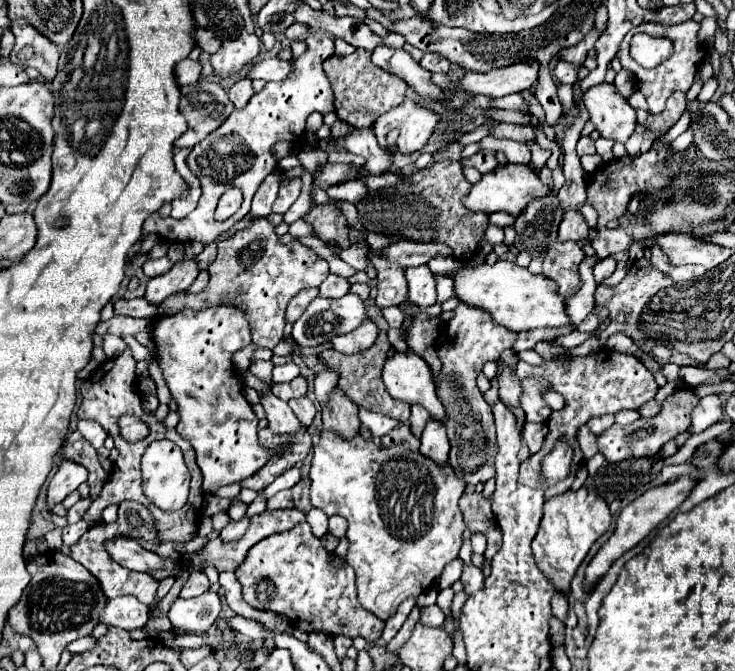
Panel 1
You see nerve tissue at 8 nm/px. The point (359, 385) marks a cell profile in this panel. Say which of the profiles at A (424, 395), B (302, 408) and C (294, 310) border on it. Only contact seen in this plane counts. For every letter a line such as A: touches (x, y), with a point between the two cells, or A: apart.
A: touches (387, 390)
B: apart
C: apart

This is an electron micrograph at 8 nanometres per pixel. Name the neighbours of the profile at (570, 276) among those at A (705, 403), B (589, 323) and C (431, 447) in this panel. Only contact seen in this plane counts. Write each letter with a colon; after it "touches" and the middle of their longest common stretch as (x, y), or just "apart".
A: apart
B: apart
C: apart

